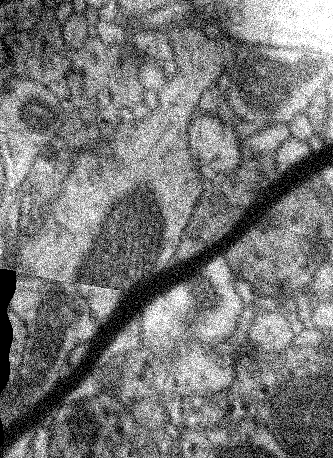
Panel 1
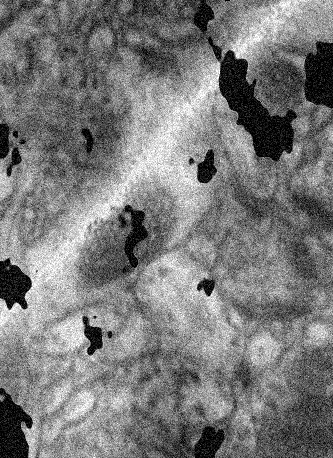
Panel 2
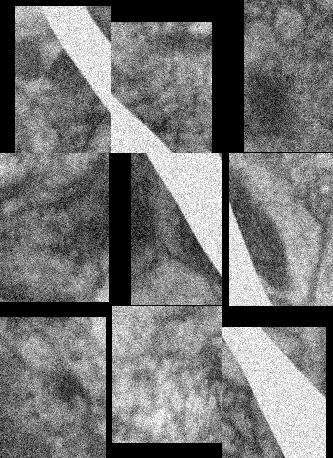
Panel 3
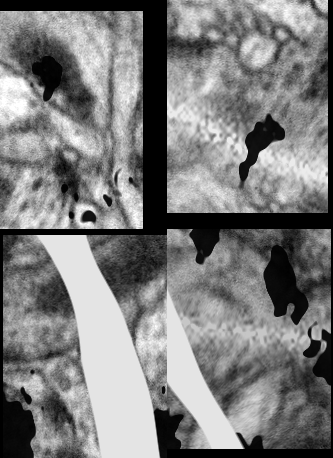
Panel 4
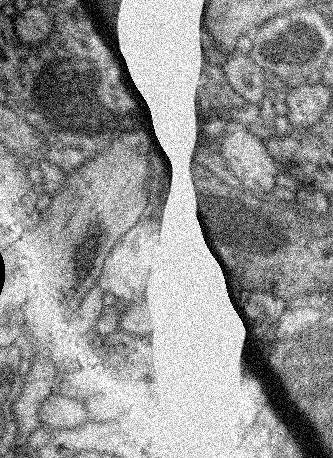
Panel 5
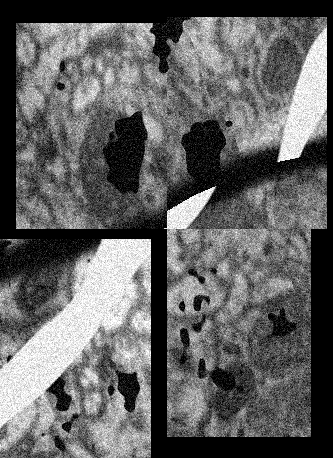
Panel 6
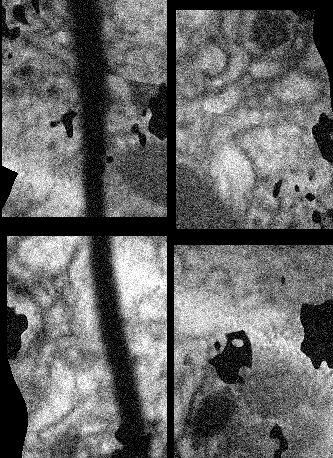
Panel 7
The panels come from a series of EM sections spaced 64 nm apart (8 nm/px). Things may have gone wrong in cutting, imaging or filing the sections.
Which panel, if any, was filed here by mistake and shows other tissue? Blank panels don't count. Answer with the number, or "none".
none

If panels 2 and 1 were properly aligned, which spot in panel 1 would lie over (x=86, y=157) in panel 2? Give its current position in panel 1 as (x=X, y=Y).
(x=79, y=142)

